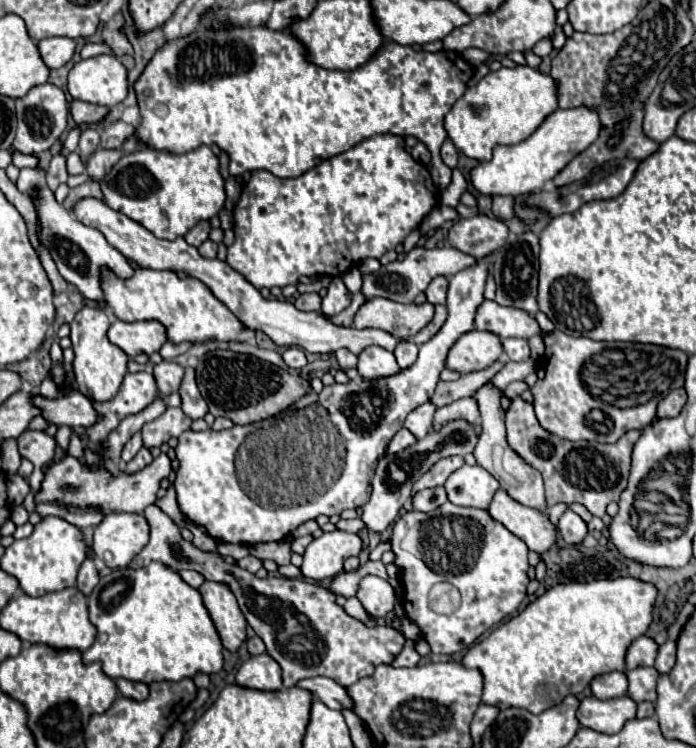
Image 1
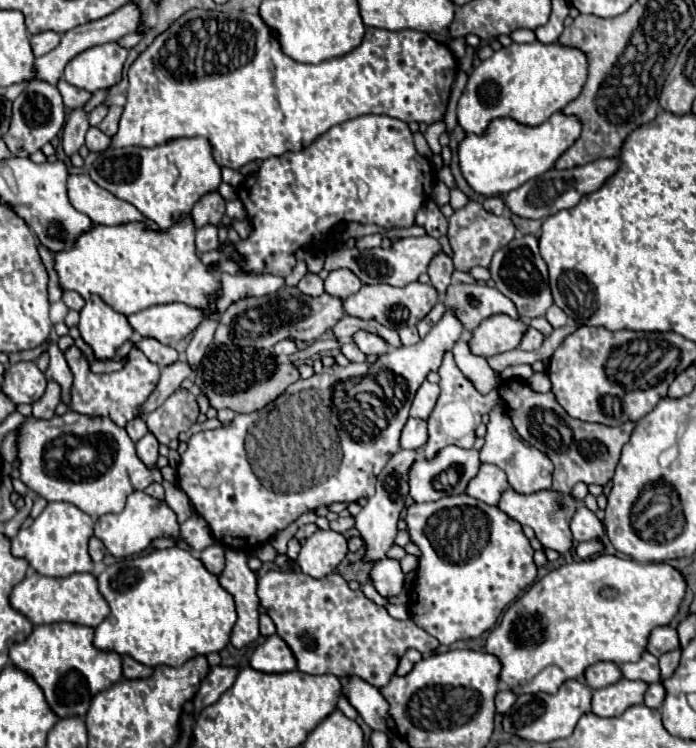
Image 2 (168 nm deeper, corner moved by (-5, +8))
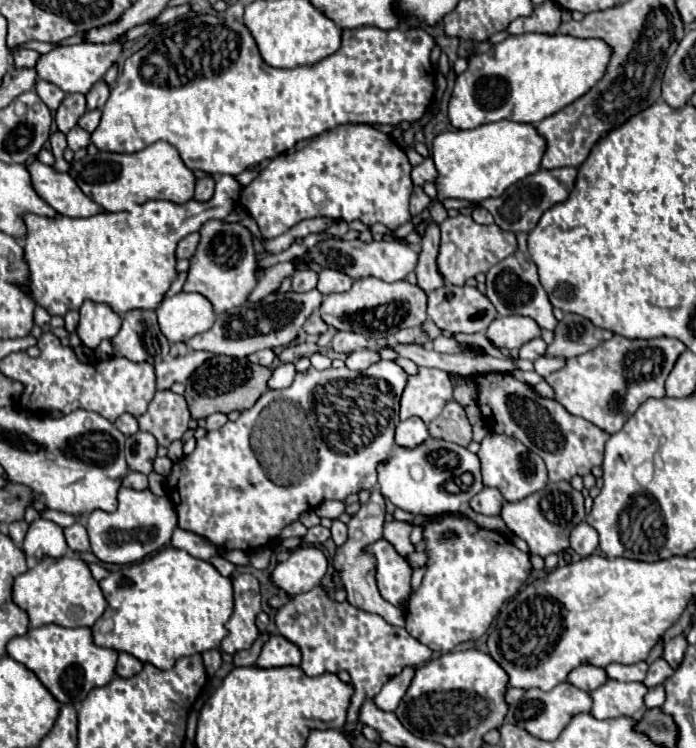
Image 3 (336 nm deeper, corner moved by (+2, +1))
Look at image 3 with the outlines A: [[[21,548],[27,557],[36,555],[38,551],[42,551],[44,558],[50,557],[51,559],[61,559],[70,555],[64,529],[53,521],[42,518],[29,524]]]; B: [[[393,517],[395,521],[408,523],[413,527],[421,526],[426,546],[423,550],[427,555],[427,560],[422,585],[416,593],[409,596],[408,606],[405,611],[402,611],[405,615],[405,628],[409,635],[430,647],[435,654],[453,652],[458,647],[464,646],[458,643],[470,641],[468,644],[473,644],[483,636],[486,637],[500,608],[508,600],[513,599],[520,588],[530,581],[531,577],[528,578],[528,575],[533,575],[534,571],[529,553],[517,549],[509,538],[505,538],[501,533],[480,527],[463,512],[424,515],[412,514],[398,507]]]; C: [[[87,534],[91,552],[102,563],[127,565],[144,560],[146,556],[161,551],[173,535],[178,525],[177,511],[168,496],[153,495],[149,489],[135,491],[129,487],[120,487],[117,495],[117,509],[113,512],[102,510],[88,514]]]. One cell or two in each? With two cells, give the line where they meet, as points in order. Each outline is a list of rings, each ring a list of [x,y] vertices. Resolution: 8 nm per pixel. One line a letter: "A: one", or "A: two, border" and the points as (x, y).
A: one
B: one
C: one

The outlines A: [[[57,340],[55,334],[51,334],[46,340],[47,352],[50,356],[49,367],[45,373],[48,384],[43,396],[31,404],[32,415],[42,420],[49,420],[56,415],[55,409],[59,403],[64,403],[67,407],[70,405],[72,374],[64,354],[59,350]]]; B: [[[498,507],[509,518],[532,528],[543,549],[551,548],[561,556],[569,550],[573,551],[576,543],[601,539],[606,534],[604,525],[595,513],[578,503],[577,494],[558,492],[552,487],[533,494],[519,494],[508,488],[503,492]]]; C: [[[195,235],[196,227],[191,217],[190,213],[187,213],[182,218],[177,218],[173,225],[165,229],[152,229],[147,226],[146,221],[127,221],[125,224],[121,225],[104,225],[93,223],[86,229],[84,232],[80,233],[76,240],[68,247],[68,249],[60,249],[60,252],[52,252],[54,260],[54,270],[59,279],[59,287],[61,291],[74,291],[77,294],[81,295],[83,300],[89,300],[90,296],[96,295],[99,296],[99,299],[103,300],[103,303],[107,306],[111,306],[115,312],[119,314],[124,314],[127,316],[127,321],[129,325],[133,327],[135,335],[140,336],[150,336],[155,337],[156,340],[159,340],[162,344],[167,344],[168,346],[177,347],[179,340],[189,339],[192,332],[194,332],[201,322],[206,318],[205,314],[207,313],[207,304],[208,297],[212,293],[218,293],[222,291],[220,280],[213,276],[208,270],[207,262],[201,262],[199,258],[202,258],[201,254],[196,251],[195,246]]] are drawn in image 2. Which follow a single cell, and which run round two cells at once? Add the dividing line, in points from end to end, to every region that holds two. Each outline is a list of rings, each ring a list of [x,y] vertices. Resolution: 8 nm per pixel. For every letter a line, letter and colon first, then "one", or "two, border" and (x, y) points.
A: two, border (48, 381), (53, 380), (59, 386), (62, 402)
B: two, border (579, 504), (569, 523), (571, 535), (575, 543)
C: two, border (206, 311), (183, 301), (171, 301), (169, 303), (153, 304), (127, 316)

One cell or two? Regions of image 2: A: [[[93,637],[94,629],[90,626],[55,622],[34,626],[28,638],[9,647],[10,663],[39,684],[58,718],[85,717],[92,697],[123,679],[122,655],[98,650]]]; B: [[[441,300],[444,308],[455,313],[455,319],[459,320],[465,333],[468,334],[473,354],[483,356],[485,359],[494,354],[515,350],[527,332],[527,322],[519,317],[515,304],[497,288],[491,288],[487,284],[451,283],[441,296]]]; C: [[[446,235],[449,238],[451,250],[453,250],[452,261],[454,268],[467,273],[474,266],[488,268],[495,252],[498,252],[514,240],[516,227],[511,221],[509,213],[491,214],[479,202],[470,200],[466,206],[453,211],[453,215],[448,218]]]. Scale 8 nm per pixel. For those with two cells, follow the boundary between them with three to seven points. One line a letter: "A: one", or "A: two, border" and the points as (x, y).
A: one
B: two, border (518, 317), (495, 313), (487, 317), (468, 334)
C: one

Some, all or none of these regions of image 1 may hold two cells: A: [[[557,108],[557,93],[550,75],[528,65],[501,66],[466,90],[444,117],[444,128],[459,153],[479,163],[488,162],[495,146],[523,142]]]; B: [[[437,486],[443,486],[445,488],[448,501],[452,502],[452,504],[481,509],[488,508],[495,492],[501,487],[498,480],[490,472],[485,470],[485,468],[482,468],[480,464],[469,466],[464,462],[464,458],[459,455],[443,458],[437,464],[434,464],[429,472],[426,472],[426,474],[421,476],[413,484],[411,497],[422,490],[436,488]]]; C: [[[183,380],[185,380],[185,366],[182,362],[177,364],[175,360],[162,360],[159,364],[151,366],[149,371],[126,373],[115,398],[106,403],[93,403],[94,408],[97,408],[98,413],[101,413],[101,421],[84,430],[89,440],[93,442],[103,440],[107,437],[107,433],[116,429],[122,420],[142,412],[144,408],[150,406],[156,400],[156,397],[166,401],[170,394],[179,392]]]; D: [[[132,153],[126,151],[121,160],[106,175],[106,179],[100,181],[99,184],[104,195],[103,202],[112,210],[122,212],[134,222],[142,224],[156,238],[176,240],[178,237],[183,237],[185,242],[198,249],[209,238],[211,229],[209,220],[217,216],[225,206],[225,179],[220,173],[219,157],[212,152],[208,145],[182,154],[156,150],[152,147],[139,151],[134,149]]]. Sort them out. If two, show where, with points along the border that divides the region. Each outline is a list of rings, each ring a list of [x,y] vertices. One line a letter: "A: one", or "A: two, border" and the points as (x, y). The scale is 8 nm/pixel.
A: one
B: two, border (465, 463), (458, 467), (445, 480), (443, 485)
C: two, border (151, 369), (156, 383), (159, 396)
D: two, border (208, 221), (198, 221), (182, 236)

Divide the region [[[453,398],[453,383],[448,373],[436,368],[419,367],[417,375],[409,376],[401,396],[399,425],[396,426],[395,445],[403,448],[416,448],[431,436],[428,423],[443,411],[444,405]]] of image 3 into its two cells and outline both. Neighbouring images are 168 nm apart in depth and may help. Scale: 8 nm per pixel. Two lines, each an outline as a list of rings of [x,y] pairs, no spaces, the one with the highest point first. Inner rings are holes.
[[[419,367],[417,375],[409,376],[401,396],[399,422],[418,417],[428,426],[443,411],[444,405],[453,398],[453,383],[448,373],[436,368]]]
[[[410,417],[399,422],[395,430],[395,445],[397,447],[416,448],[431,438],[426,424],[418,417]]]

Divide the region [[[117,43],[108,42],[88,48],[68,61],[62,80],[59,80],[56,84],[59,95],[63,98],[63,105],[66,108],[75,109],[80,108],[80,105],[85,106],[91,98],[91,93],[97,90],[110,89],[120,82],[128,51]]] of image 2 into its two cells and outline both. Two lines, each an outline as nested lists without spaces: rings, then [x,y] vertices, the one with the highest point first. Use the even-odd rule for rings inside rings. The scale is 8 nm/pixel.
[[[118,42],[88,48],[68,61],[63,77],[68,84],[89,93],[110,89],[122,79],[128,51]]]
[[[64,79],[57,82],[56,88],[59,90],[61,98],[63,98],[63,105],[68,109],[80,108],[80,105],[85,106],[86,102],[91,98],[91,93],[87,92],[87,90],[72,86]]]

